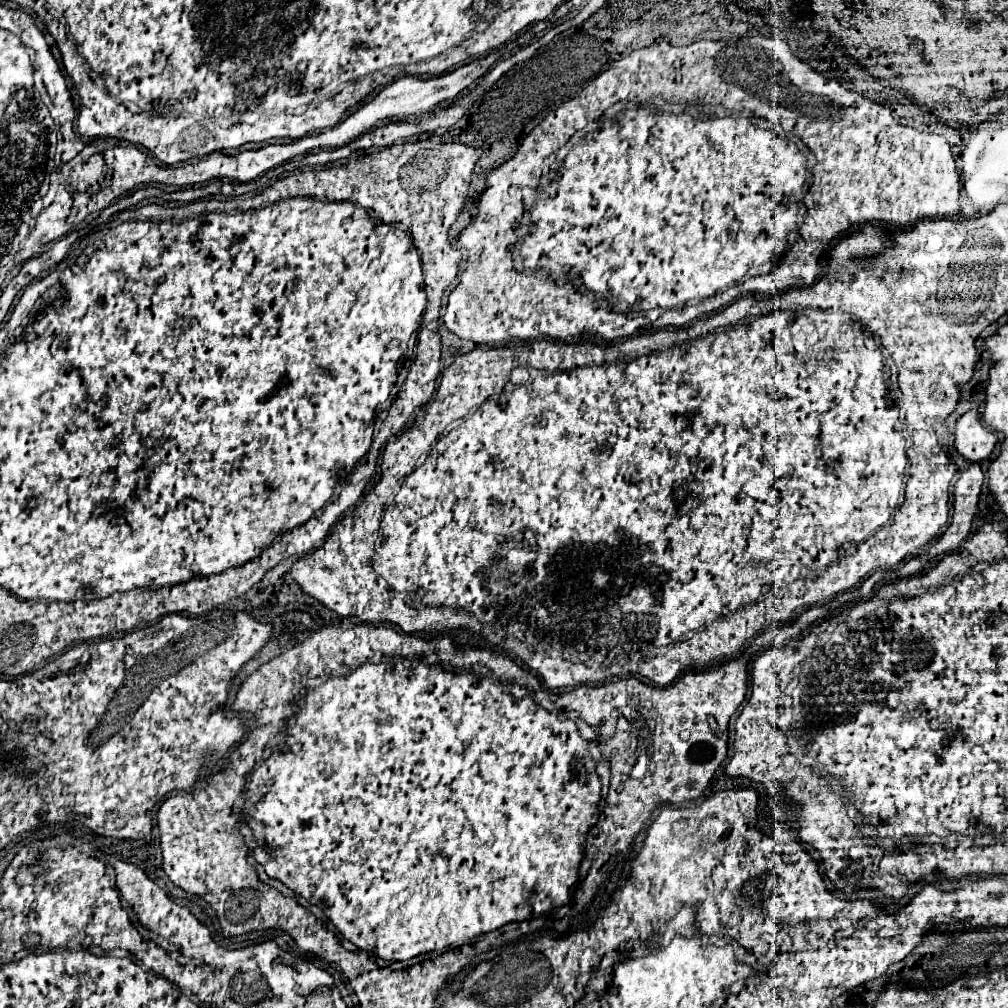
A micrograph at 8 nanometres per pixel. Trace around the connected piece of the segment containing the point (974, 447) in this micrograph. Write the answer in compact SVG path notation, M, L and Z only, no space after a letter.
M978 411L964 413L954 425L954 447L964 459L972 463L988 459L996 443L996 433L988 431L988 427L980 423Z

